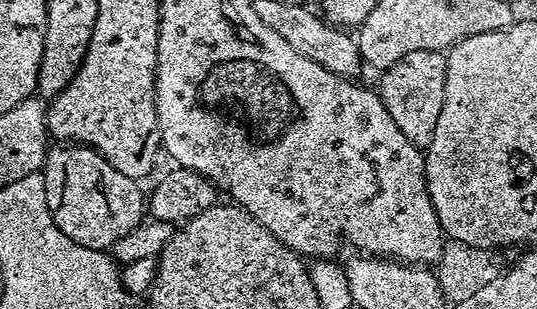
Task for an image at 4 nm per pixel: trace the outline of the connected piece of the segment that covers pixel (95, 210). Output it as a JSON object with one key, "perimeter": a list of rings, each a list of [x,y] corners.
{"perimeter":[[[74,142],[55,147],[48,151],[41,171],[47,215],[65,238],[73,238],[75,244],[89,250],[110,250],[117,238],[144,223],[145,192],[139,189],[140,181],[121,174],[121,170],[113,170],[95,148]]]}

